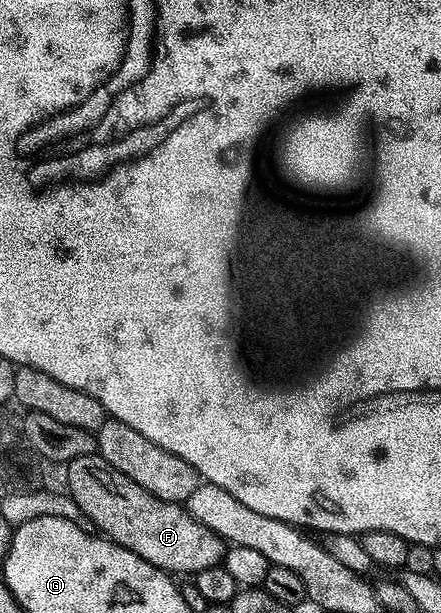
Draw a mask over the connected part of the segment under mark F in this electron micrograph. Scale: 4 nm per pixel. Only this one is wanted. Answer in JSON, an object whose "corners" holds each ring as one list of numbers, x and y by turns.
{"corners":[[100,454,91,456,79,456,79,460,71,460,64,467,67,493,70,498,79,504,82,513,98,525,100,533,117,542,123,548,135,552,143,560,147,560,152,566,157,566,170,576,177,574,189,574,196,576,203,572,203,568,222,565,227,549,227,544,209,528,203,528,199,520,191,517,188,509,179,502,164,502,159,496,151,496,147,488,139,488,135,480,127,480,123,472,115,472,107,460,103,460]]}

